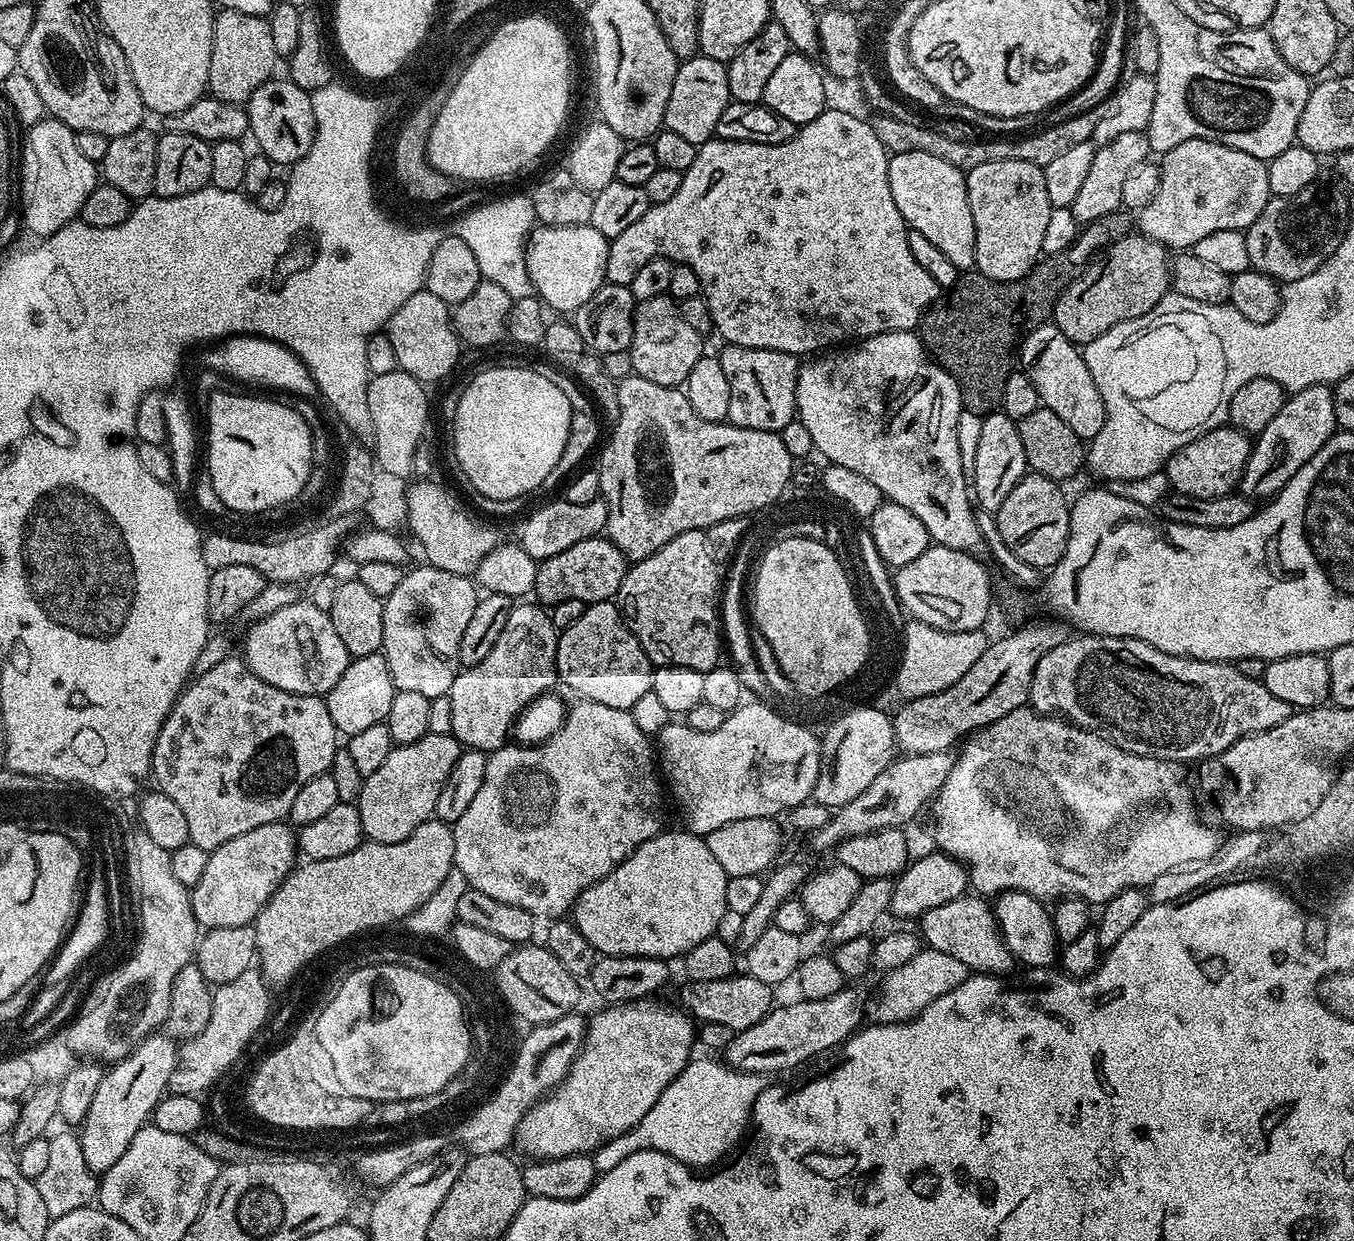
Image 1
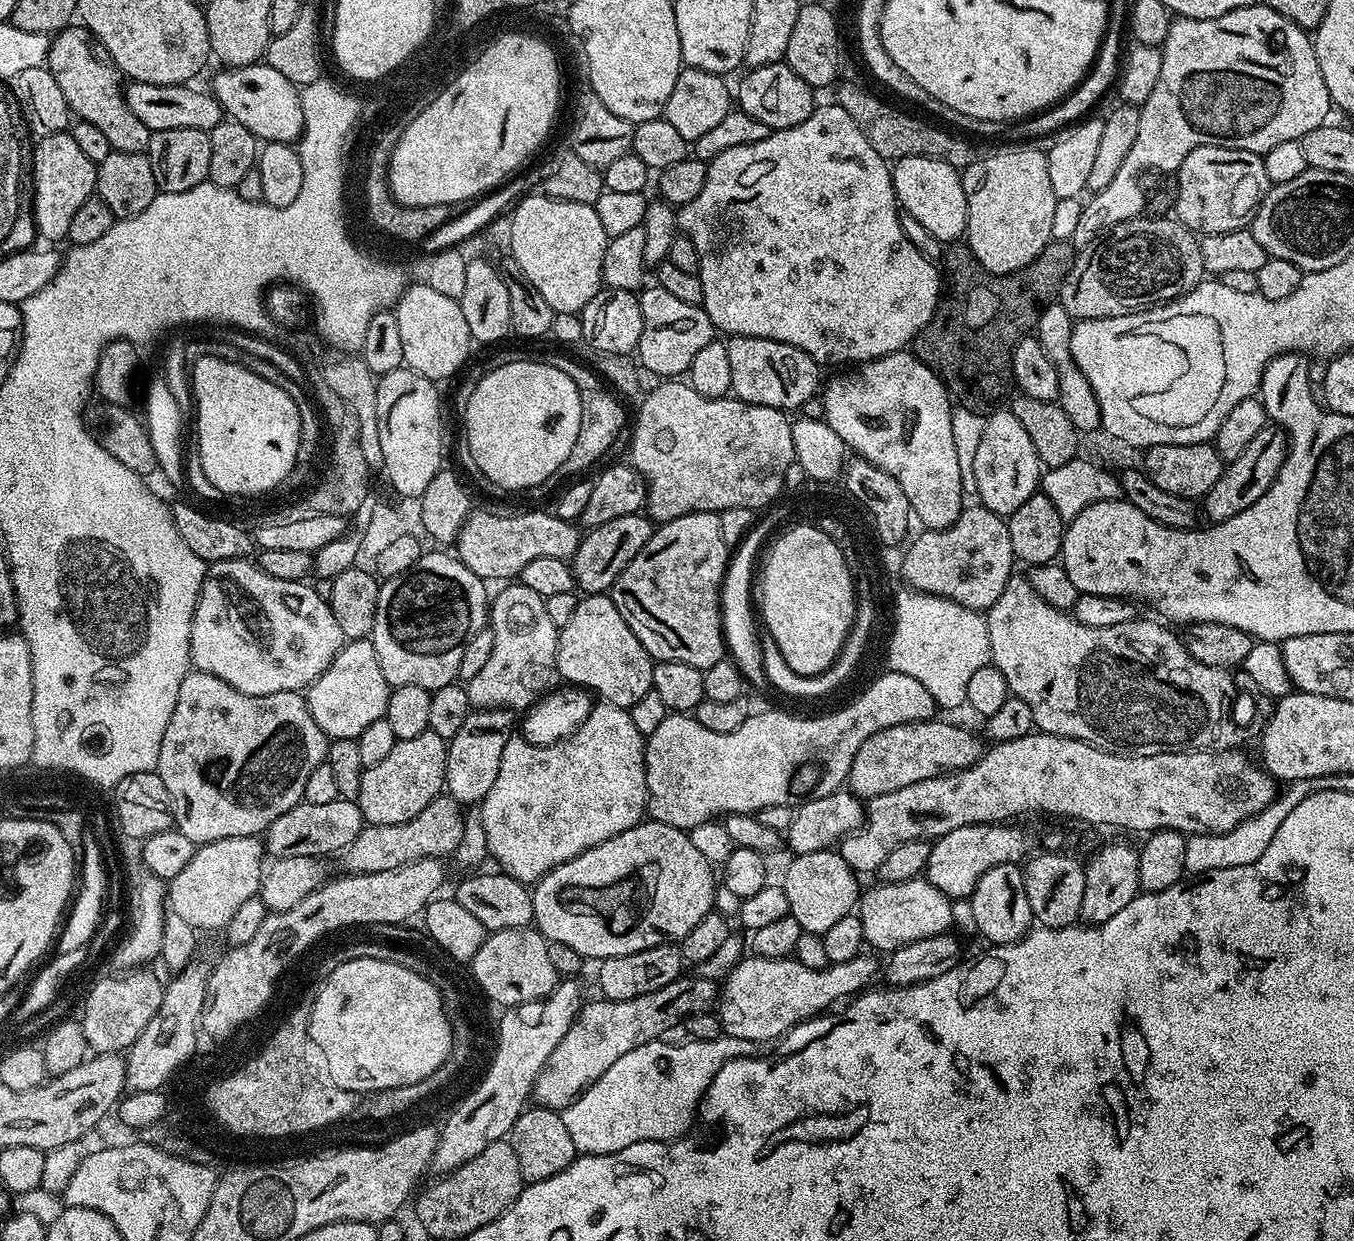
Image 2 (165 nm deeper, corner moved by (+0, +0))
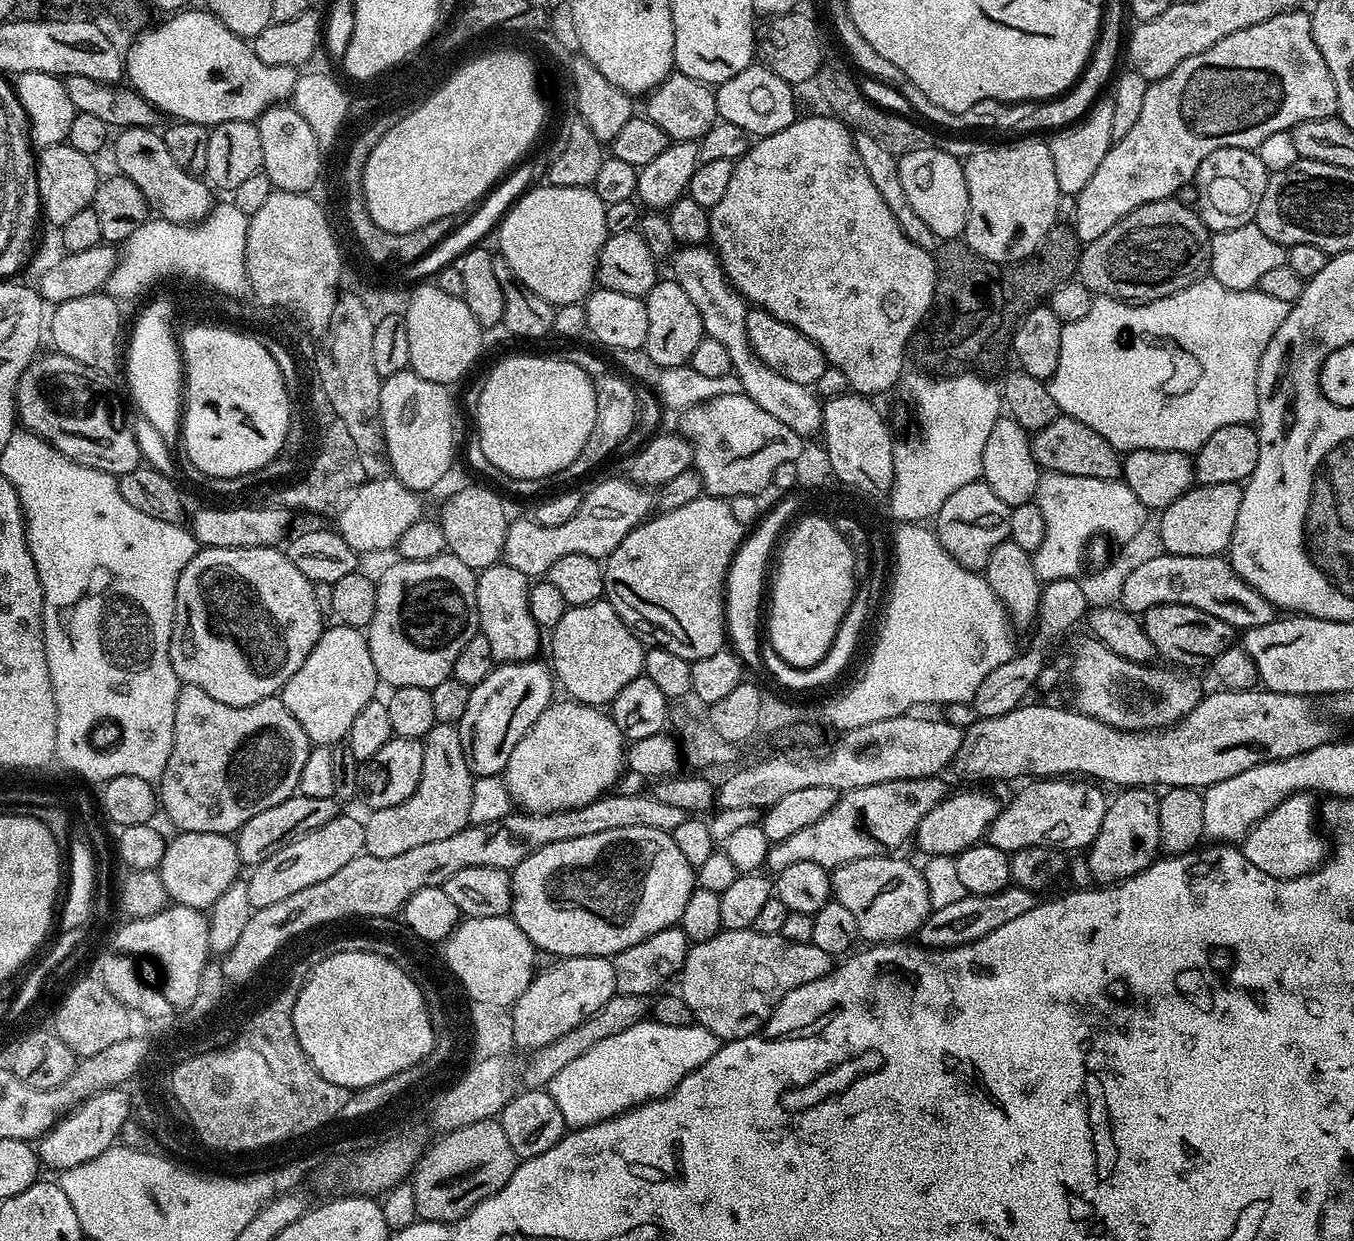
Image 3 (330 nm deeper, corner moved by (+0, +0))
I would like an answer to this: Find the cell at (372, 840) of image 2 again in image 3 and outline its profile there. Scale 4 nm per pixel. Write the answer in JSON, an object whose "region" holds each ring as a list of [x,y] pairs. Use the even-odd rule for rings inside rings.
{"region":[[[437,723],[424,735],[422,743],[422,778],[418,782],[418,790],[414,790],[406,802],[398,802],[398,806],[377,808],[367,813],[369,816],[364,820],[367,855],[394,858],[394,854],[406,854],[406,850],[426,846],[426,842],[442,842],[442,838],[450,838],[450,834],[458,834],[458,830],[469,827],[474,777],[462,750],[459,727]]]}

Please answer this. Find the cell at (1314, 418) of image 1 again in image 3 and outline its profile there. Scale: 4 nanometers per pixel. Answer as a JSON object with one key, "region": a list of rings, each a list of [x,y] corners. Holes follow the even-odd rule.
{"region":[[[1235,484],[1193,486],[1182,498],[1159,513],[1161,546],[1169,556],[1218,556],[1229,551],[1238,506],[1242,506],[1243,487]]]}

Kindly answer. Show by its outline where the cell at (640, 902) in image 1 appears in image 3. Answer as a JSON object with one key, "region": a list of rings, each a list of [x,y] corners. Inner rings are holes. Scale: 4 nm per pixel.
{"region":[[[630,826],[627,830],[602,830],[598,834],[590,834],[587,838],[566,838],[566,842],[554,842],[542,846],[542,850],[534,850],[530,858],[522,858],[518,866],[511,869],[512,873],[512,920],[530,938],[530,942],[541,952],[549,952],[557,958],[570,956],[606,956],[613,957],[622,950],[650,938],[667,928],[679,925],[682,910],[686,910],[686,902],[690,898],[692,889],[697,887],[698,876],[690,862],[682,855],[682,850],[674,842],[670,832],[650,830],[646,826]]]}

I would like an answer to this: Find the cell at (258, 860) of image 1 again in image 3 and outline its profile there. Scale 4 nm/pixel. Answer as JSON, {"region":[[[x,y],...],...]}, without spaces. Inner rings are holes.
{"region":[[[180,832],[168,840],[158,871],[172,904],[208,910],[214,902],[218,902],[218,898],[222,898],[222,894],[226,894],[226,886],[233,884],[241,875],[242,865],[231,835]]]}

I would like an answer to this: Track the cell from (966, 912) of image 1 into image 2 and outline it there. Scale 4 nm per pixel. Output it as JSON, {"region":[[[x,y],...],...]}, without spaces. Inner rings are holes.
{"region":[[[926,878],[876,882],[873,888],[865,887],[858,901],[858,915],[862,922],[865,941],[877,948],[877,953],[891,954],[906,942],[930,938],[949,931],[952,924],[953,901]]]}

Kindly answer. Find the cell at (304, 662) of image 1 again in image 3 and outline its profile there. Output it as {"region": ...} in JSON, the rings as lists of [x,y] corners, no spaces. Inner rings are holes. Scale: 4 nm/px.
{"region":[[[201,547],[186,562],[186,570],[178,578],[176,587],[176,621],[172,627],[170,638],[170,662],[174,666],[174,674],[180,679],[181,684],[198,686],[198,690],[206,690],[210,698],[218,698],[218,702],[226,702],[226,706],[250,706],[254,702],[264,700],[268,696],[276,696],[285,682],[294,678],[306,662],[306,654],[314,650],[318,638],[323,634],[326,627],[326,618],[318,610],[315,590],[312,581],[290,562],[290,558],[279,547],[274,548],[206,548]]]}

